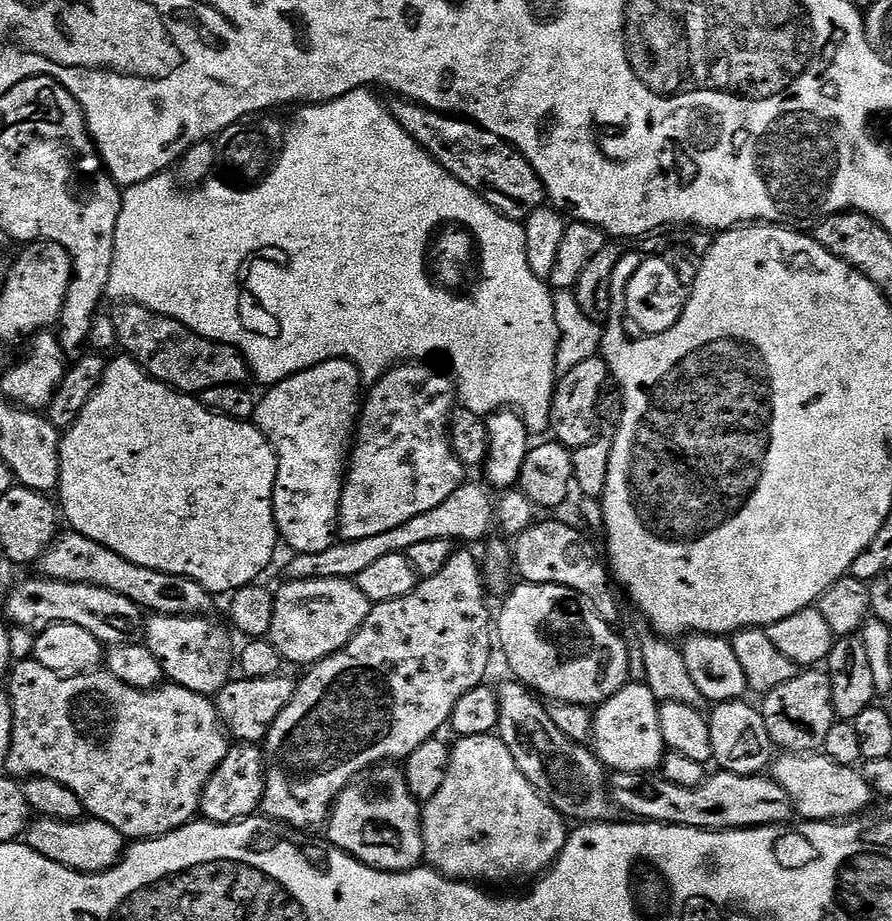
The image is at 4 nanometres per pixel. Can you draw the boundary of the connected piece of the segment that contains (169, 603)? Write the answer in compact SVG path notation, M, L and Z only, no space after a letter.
M71 530L61 531L57 535L52 545L40 556L39 568L41 577L71 584L93 584L114 594L122 594L142 610L162 616L203 616L211 613L214 600L213 593L190 578L138 566L114 554L114 550Z

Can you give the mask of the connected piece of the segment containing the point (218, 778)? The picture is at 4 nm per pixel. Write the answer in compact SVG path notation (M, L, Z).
M236 742L204 787L199 815L210 824L233 824L257 815L264 803L264 753L257 745Z

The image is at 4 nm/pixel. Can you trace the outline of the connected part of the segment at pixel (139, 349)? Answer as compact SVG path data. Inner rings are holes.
M120 302L115 307L116 309L111 309L110 315L114 330L118 330L119 347L148 375L167 384L169 388L199 394L210 386L243 385L244 379L249 379L248 364L237 348L214 342L210 338L202 338L202 334L194 334L194 330L182 326L182 322L152 312L146 306Z

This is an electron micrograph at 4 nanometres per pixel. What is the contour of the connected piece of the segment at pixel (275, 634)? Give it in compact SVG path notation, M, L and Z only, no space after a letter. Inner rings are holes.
M322 578L321 580L289 579L274 592L274 622L268 636L278 654L292 664L311 666L328 656L335 656L360 631L373 603L358 590L352 580Z

